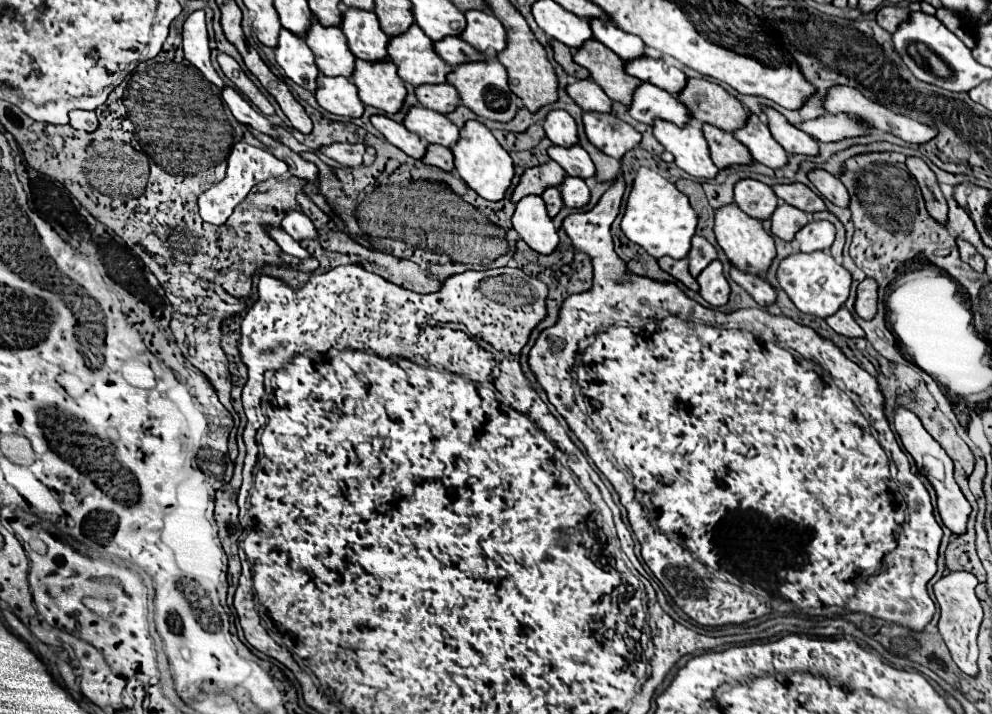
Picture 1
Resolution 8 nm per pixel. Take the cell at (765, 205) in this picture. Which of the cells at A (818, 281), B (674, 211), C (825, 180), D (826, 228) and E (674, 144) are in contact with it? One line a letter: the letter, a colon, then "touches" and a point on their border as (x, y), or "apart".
A: apart
B: apart
C: apart
D: apart
E: apart

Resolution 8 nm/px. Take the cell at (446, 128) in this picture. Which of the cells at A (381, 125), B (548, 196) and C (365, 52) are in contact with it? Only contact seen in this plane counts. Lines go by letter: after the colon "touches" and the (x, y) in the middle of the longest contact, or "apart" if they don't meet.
A: touches (415, 133)
B: apart
C: apart

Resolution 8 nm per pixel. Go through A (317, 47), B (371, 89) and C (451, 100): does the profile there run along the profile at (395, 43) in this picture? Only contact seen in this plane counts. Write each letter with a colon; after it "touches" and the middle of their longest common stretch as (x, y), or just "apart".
A: apart
B: touches (395, 69)
C: touches (430, 83)

